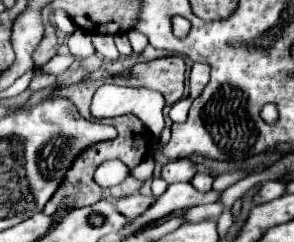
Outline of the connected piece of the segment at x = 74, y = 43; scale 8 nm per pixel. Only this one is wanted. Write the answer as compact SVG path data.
M76 30L68 38L68 48L70 48L72 56L76 56L76 58L88 58L88 56L94 54L94 46L90 42L90 34L86 34L84 30Z

